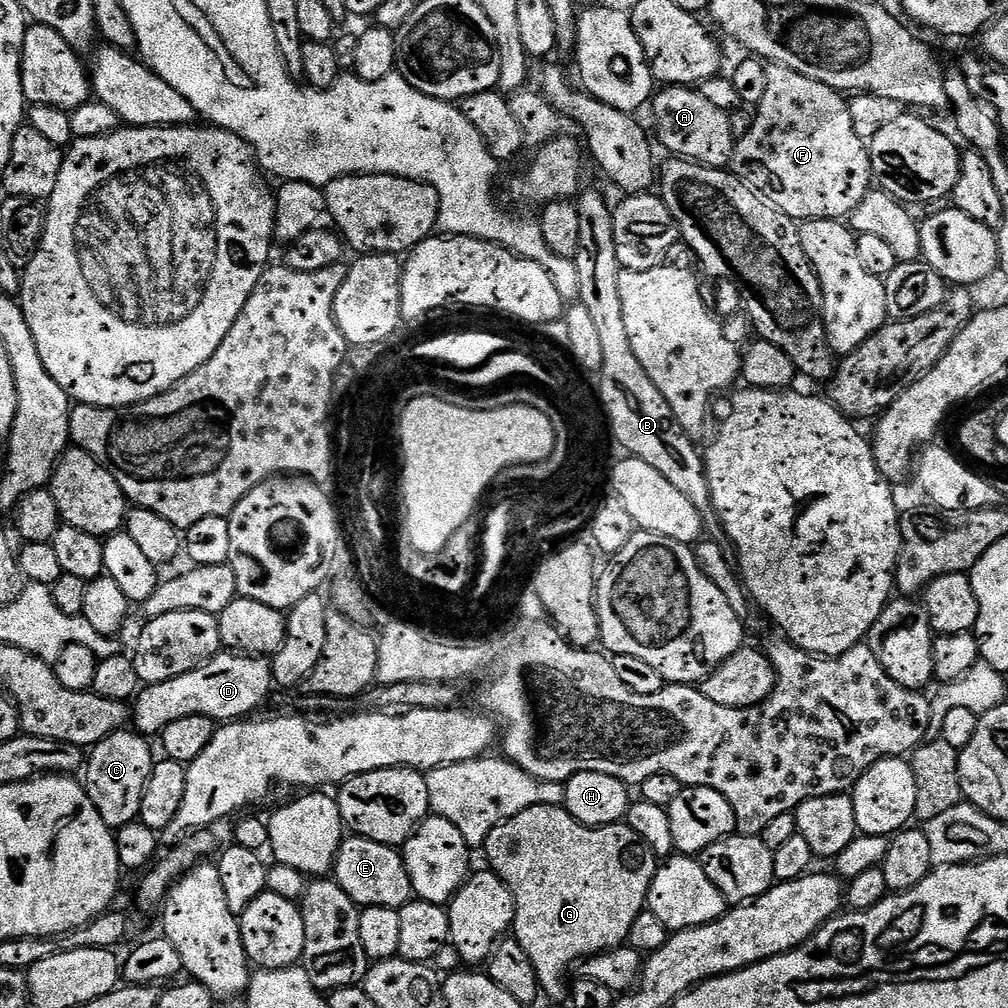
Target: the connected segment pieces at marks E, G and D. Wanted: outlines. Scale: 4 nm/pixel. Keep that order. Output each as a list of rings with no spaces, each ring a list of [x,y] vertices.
[[[355,834],[349,835],[340,844],[334,865],[334,879],[361,909],[374,906],[400,909],[414,896],[403,855],[382,842],[374,842]]]
[[[554,804],[530,806],[530,810],[522,810],[522,814],[514,814],[514,818],[494,826],[494,830],[490,830],[490,834],[484,839],[482,855],[488,859],[487,867],[496,872],[498,878],[502,878],[502,882],[510,890],[510,894],[514,894],[514,902],[516,903],[514,938],[522,946],[522,950],[526,950],[530,962],[534,962],[534,970],[538,974],[541,993],[545,997],[549,996],[552,1000],[561,999],[560,1001],[563,1001],[566,996],[564,979],[567,978],[572,963],[574,963],[574,968],[577,962],[583,962],[590,956],[597,956],[599,952],[608,952],[612,948],[621,947],[627,941],[630,926],[634,926],[634,918],[638,918],[638,914],[645,911],[650,882],[654,878],[658,867],[658,857],[647,848],[642,838],[638,838],[638,834],[634,834],[634,830],[628,828],[627,823],[621,822],[610,826],[602,826],[601,828],[588,828],[584,824],[578,823],[562,806]]]
[[[224,650],[201,668],[190,670],[190,674],[178,674],[178,678],[147,685],[131,705],[130,720],[135,731],[148,738],[163,732],[170,722],[178,722],[178,718],[205,716],[217,722],[236,722],[255,713],[252,711],[273,688],[272,665],[267,659]]]

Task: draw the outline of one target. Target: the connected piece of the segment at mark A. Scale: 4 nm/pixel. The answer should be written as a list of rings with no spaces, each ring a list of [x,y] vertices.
[[[664,86],[653,95],[650,101],[652,116],[656,119],[656,136],[660,144],[672,158],[693,160],[695,164],[704,164],[708,168],[727,169],[732,162],[732,151],[736,149],[737,133],[732,133],[732,116],[718,110],[695,87],[692,86]]]

